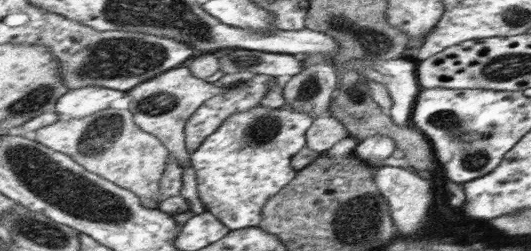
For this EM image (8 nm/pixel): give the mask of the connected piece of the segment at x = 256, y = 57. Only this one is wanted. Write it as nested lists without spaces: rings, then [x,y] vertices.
[[[232,49],[228,54],[217,53],[219,70],[236,74],[248,70],[268,76],[294,76],[302,71],[302,62],[292,54],[260,52],[258,50]]]

